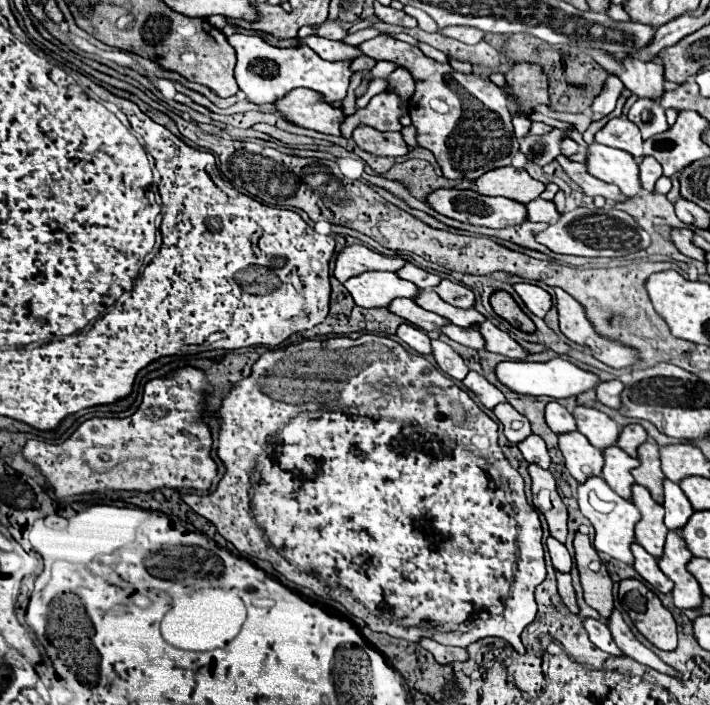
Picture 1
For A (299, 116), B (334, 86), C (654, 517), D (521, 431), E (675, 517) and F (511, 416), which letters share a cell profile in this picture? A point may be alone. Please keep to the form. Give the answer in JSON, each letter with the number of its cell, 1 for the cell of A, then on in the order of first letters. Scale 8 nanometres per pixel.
{"A":1,"B":2,"C":3,"D":4,"E":5,"F":4}

